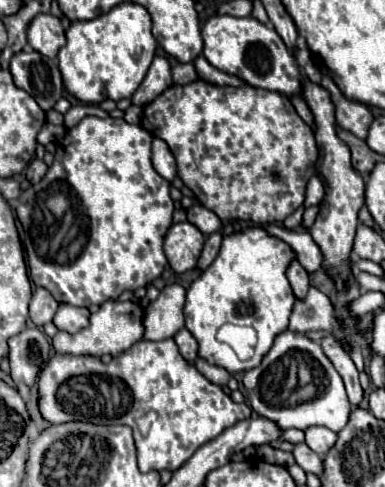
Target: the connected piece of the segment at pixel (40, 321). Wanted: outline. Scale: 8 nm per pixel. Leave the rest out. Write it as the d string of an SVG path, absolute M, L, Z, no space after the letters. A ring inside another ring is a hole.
M37 287L35 293L33 293L33 299L29 303L29 315L31 315L31 321L37 325L37 327L43 327L45 323L49 323L53 319L53 315L57 313L59 309L59 303L51 297L51 293L47 289L41 289Z

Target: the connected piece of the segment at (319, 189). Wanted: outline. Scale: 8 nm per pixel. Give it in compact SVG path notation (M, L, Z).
M319 175L311 177L307 183L307 197L305 197L305 207L317 205L319 203L319 193L323 193L323 179Z

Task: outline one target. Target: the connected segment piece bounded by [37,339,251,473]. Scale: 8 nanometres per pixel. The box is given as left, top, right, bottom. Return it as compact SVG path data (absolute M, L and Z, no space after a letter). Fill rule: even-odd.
M173 339L163 341L139 341L127 351L119 353L111 359L111 363L103 363L99 357L91 355L61 355L55 353L47 365L41 369L39 379L39 413L49 423L67 423L67 421L91 421L95 425L129 425L135 435L135 447L139 457L139 469L145 471L163 471L163 469L179 469L201 445L215 439L219 433L229 429L231 425L251 417L251 407L247 403L233 403L223 389L211 381L207 381L189 361L183 361ZM155 411L157 419L151 425L149 433L143 437L137 427L137 417Z

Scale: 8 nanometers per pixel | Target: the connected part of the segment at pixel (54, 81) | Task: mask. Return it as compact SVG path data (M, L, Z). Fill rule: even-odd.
M19 51L11 59L11 75L15 85L27 91L43 111L53 109L63 97L63 79L57 63L37 51Z

